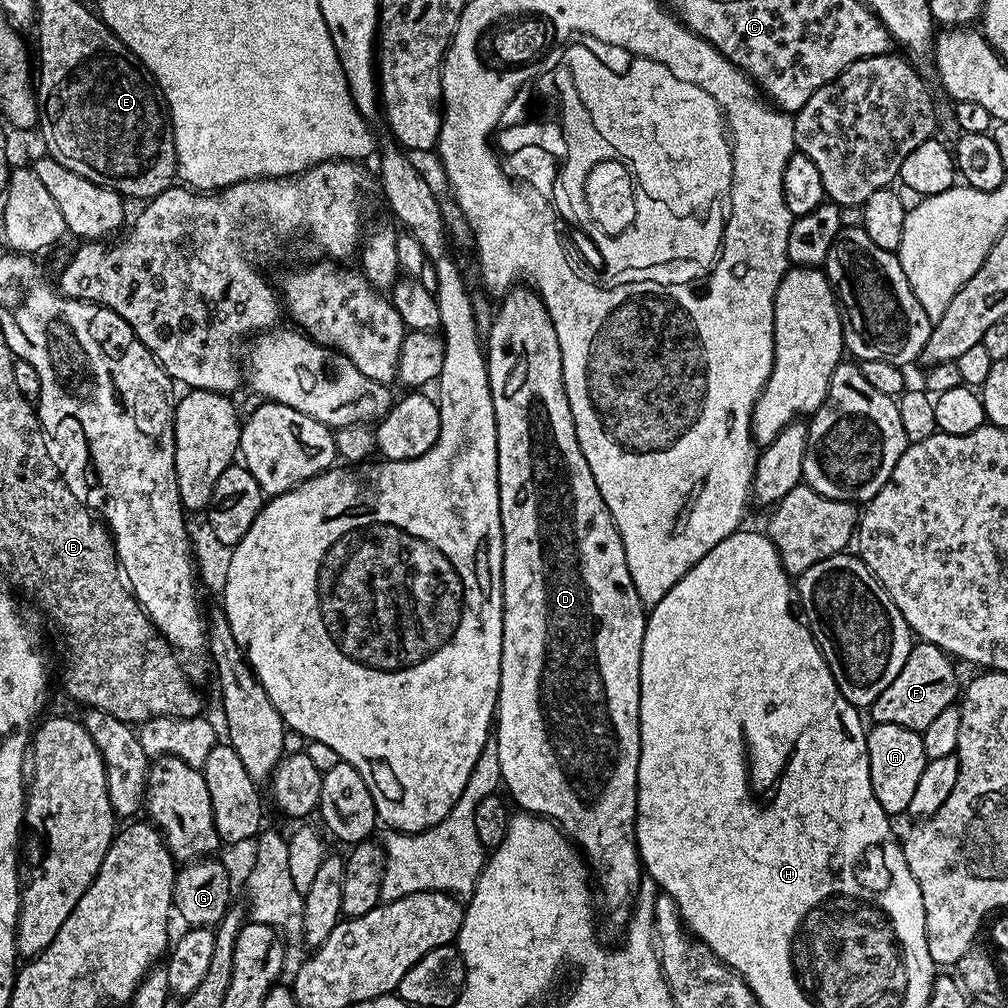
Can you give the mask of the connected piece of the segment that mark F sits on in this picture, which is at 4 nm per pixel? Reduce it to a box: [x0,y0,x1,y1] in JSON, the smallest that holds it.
[871,642,962,733]

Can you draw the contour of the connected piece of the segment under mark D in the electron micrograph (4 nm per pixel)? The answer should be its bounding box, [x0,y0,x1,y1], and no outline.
[486,287,646,933]

